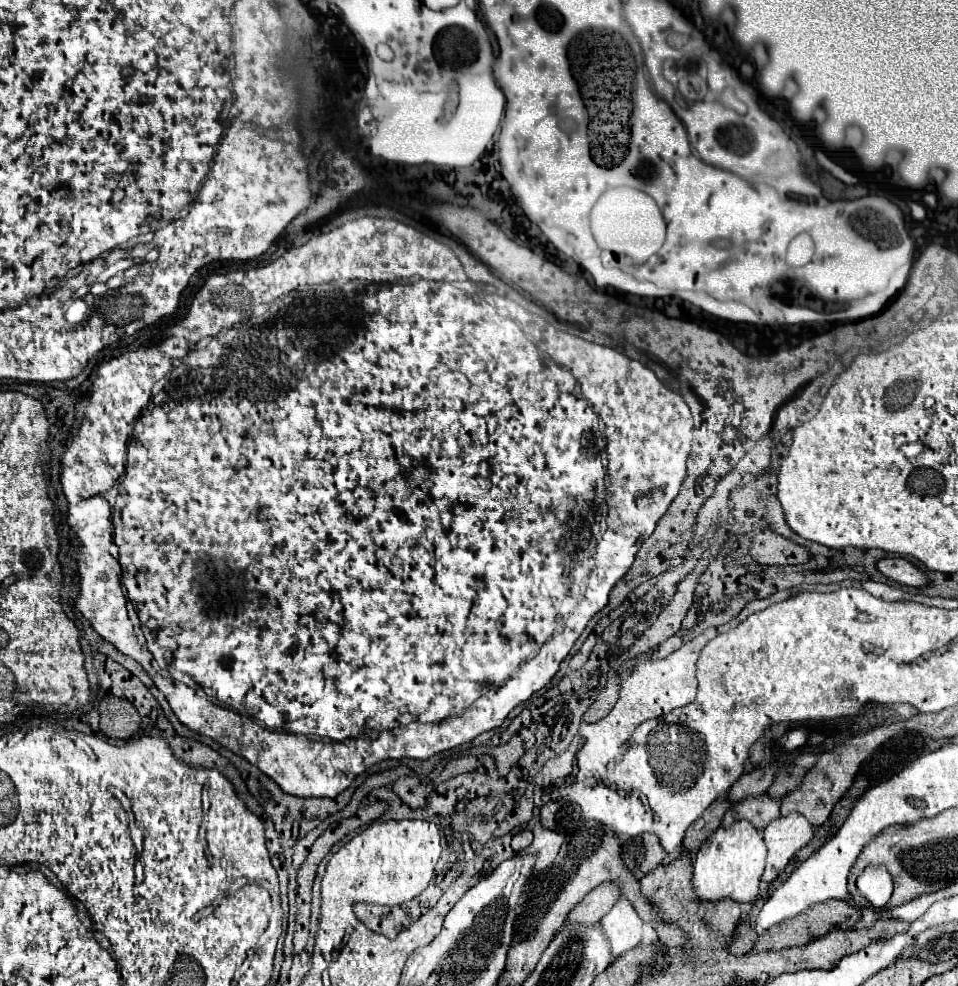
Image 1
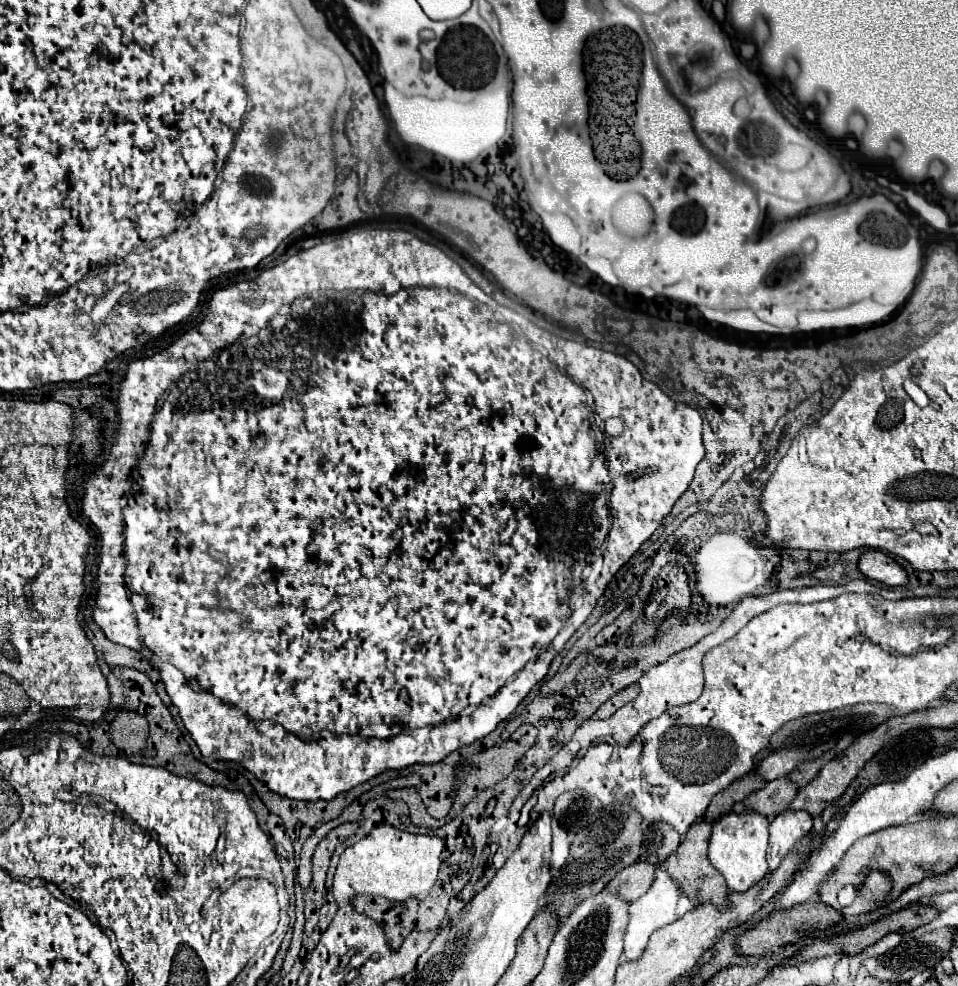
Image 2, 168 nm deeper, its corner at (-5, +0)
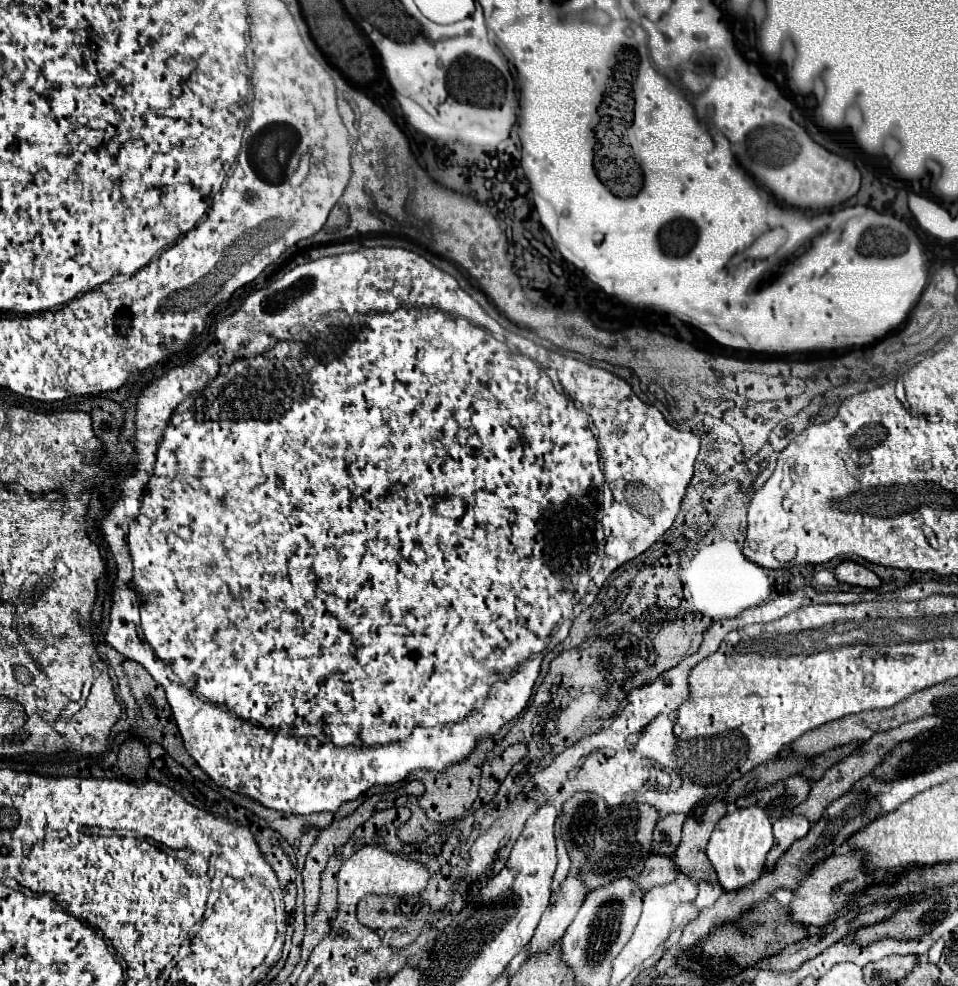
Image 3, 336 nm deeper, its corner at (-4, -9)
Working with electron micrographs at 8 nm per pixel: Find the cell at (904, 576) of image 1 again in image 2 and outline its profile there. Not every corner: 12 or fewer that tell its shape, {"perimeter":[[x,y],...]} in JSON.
{"perimeter":[[878,550],[864,552],[858,568],[886,586],[904,586],[906,570]]}

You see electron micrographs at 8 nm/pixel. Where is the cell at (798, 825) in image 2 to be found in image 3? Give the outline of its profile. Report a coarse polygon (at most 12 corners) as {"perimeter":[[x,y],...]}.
{"perimeter":[[801,815],[779,817],[773,823],[775,843],[765,869],[797,841],[805,837],[811,823]]}

